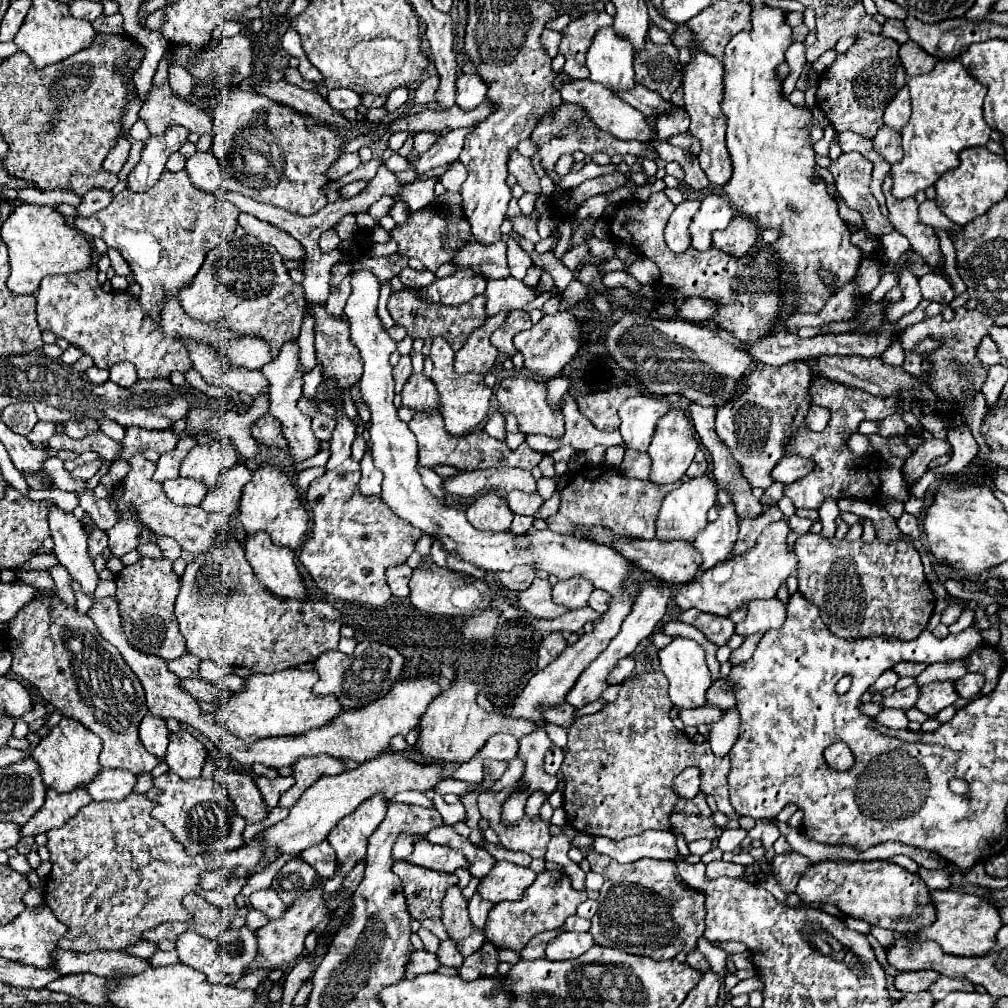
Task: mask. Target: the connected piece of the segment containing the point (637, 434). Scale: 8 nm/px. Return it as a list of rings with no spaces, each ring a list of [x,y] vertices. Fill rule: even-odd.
[[[637,395],[631,399],[625,399],[619,407],[619,419],[621,419],[621,435],[625,439],[627,449],[647,451],[651,437],[655,433],[655,423],[661,419],[671,405],[661,397],[649,397],[649,395]]]

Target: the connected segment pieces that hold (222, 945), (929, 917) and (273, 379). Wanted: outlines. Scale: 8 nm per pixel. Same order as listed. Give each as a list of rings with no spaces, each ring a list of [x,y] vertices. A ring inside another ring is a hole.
[[[241,927],[241,929],[225,929],[219,939],[209,941],[203,939],[201,935],[193,933],[193,931],[185,931],[185,935],[179,935],[175,941],[175,951],[179,955],[179,963],[193,967],[195,971],[201,971],[209,983],[235,983],[239,981],[239,977],[243,975],[245,967],[255,959],[257,955],[257,939],[255,933],[249,927]]]
[[[819,861],[807,867],[807,871],[801,875],[799,885],[797,885],[797,895],[805,903],[831,903],[837,909],[841,909],[845,915],[863,919],[869,925],[877,925],[883,929],[891,929],[895,933],[911,933],[917,931],[925,925],[931,925],[935,921],[935,909],[929,899],[929,889],[921,881],[919,875],[909,873],[907,869],[891,863],[891,861],[855,861],[855,863],[845,863],[845,861]]]
[[[297,341],[285,343],[281,347],[279,355],[269,365],[265,365],[261,369],[261,373],[271,383],[271,389],[269,389],[269,413],[281,423],[283,437],[287,439],[287,445],[289,445],[291,463],[293,465],[303,463],[305,459],[313,457],[319,451],[321,441],[311,431],[311,417],[297,409],[297,401],[301,397],[301,387],[303,387],[303,373],[299,371],[299,345],[297,345]]]

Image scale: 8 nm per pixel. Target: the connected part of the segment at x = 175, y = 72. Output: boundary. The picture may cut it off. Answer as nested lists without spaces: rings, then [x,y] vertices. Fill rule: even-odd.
[[[173,63],[169,65],[169,85],[179,97],[189,97],[193,93],[195,81],[189,75],[189,71],[185,71],[185,67],[181,67],[179,63]]]

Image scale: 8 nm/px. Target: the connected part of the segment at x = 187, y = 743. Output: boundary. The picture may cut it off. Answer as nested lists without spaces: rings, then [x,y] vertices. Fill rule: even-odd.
[[[177,731],[169,735],[169,747],[165,755],[165,763],[169,771],[179,775],[181,779],[195,779],[201,775],[201,767],[205,763],[207,751],[199,739],[195,739],[187,731]]]

